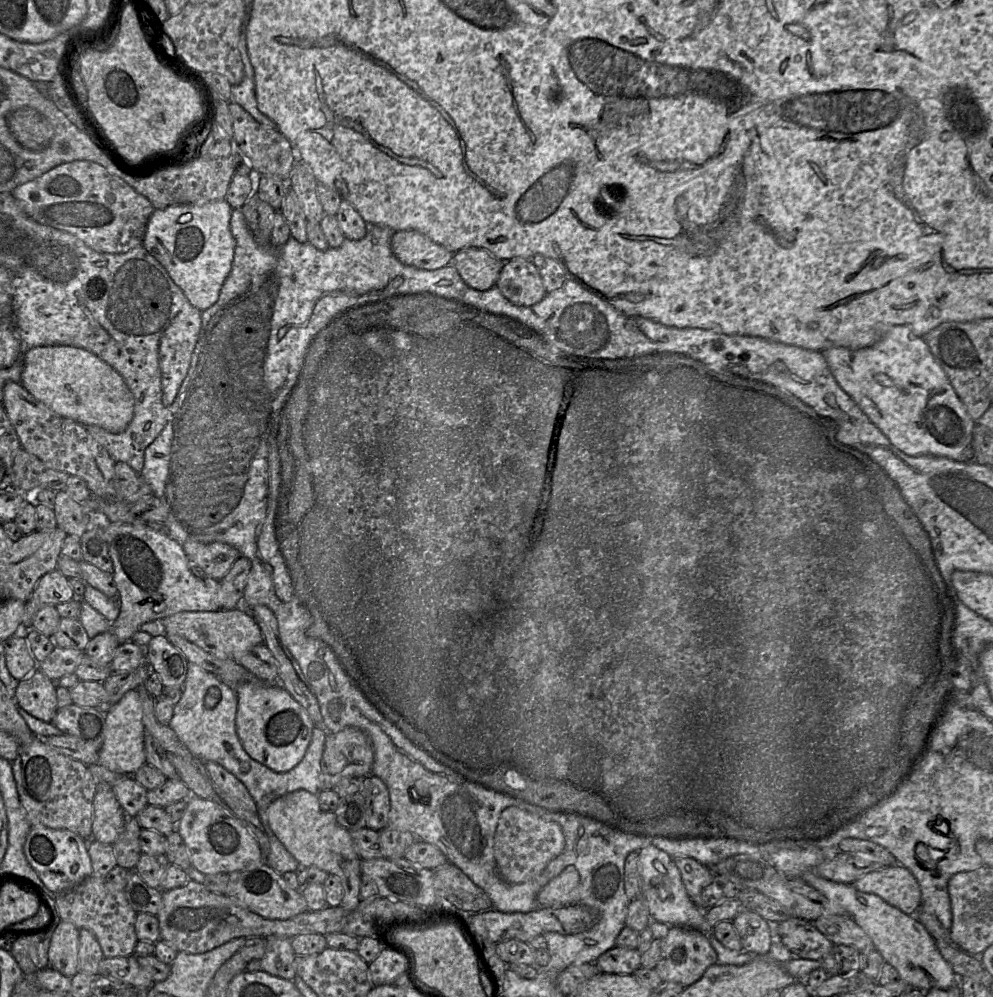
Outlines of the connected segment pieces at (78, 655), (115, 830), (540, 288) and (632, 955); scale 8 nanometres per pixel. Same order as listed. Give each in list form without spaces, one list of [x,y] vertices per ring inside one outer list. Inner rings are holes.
[[[56,646],[44,661],[38,662],[39,670],[52,681],[58,681],[63,676],[75,672],[84,654],[85,651]]]
[[[98,783],[93,802],[92,839],[106,844],[117,840],[126,823],[126,813],[113,787]]]
[[[518,257],[503,261],[496,287],[517,306],[530,306],[541,301],[546,290],[539,272],[531,260]]]
[[[615,945],[598,958],[596,965],[603,973],[632,975],[641,967],[641,958],[637,949]]]

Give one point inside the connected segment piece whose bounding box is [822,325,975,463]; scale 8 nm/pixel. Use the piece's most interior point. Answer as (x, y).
(896, 382)

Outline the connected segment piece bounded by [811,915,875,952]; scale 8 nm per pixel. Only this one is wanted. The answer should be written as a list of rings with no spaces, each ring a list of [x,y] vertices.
[[[848,915],[821,916],[811,922],[834,945],[851,946],[859,952],[875,949],[871,938]]]

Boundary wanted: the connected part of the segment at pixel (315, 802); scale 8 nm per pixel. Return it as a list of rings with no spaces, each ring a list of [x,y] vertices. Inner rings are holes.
[[[297,790],[273,801],[267,809],[268,826],[300,865],[317,867],[337,876],[343,887],[341,907],[354,910],[360,902],[361,859],[350,832],[338,822],[334,812],[321,808],[318,795]]]

